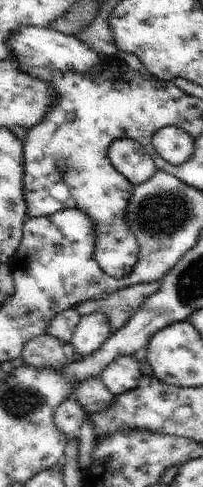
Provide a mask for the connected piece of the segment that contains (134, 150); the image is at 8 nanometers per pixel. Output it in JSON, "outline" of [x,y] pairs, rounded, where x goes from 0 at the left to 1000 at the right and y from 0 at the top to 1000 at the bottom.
{"outline":[[[606,283],[562,290],[532,320],[557,343],[660,382],[714,376],[768,357],[773,345],[744,320],[665,287]]]}

